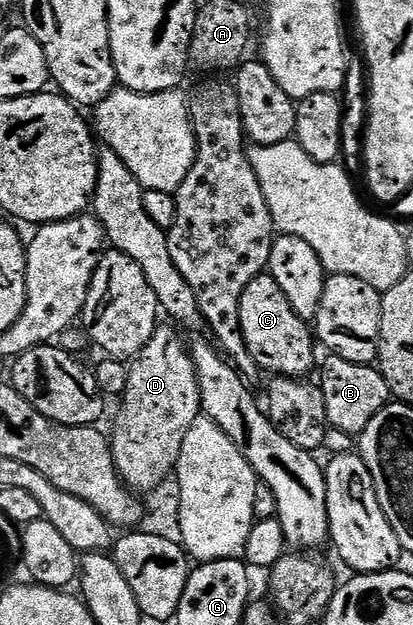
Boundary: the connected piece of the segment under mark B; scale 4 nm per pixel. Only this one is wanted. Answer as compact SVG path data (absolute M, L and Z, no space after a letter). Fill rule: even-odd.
M331 355L325 358L318 369L318 384L326 399L328 424L338 431L359 435L366 431L366 423L370 423L370 419L374 419L374 415L378 415L378 411L382 411L389 404L390 394L386 379L380 374L379 368L372 365L350 363L350 359Z

